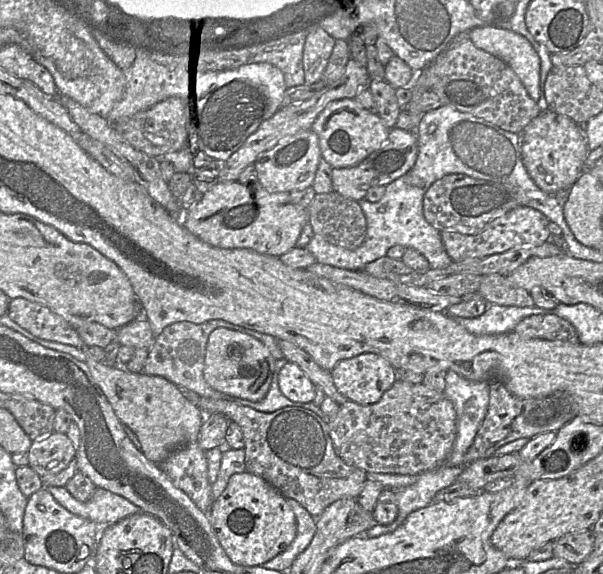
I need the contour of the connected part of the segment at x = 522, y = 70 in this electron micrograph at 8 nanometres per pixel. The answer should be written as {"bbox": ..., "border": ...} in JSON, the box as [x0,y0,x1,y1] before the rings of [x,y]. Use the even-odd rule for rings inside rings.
{"bbox":[469,25,541,102],"border":[[[486,25],[472,29],[469,38],[477,48],[507,63],[518,75],[529,96],[536,102],[539,100],[541,61],[538,53],[525,37],[499,26]]]}

